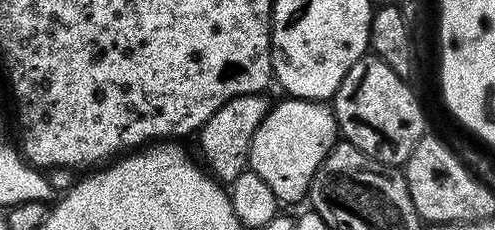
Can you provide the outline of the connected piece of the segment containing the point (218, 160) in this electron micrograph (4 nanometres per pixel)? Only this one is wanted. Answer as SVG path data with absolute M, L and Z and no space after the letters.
M266 94L233 97L233 101L225 101L225 105L221 105L221 109L217 109L217 113L213 113L213 117L209 117L209 121L205 121L205 125L199 128L197 140L199 151L203 154L202 162L220 183L229 185L241 177L243 171L248 170L253 133L257 133L257 125L265 121L269 110L267 98Z

